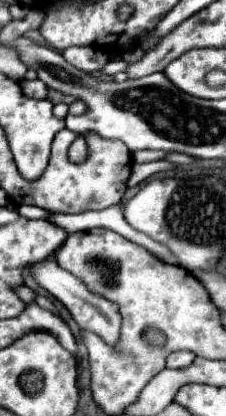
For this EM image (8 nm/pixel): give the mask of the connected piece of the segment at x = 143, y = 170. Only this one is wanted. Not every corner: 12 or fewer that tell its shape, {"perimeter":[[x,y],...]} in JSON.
{"perimeter":[[165,160],[134,163],[129,186],[137,186],[151,174],[175,168]]}

